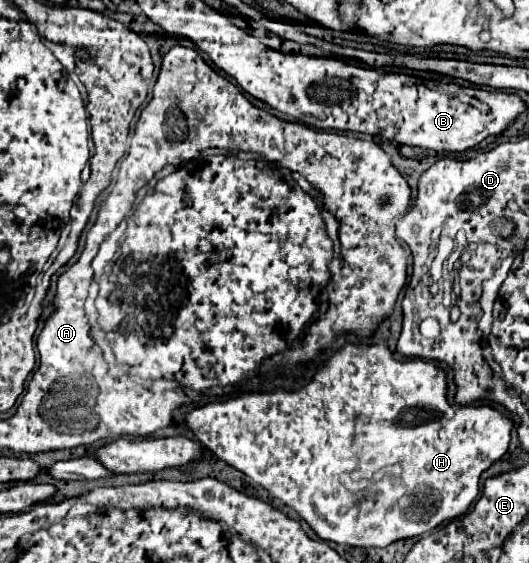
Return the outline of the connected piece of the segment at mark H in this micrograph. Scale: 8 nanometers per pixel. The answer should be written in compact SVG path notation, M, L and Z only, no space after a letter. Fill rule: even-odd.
M384 343L372 345L372 347L354 347L354 345L344 345L336 355L344 355L340 359L334 359L330 363L320 365L316 371L314 379L304 385L302 389L294 393L286 391L272 391L272 393L250 393L242 395L238 399L228 399L222 403L210 403L200 409L194 409L192 413L186 415L188 427L194 431L198 441L216 453L222 461L228 465L236 467L250 479L254 479L258 485L268 489L274 497L282 499L286 505L296 509L300 517L318 533L320 539L324 541L334 541L334 543L344 543L344 545L354 545L354 547L386 547L398 539L406 537L420 537L434 527L438 527L444 521L452 521L460 515L464 515L472 501L480 493L480 475L486 471L494 461L498 461L510 443L510 431L512 431L512 421L498 413L492 407L452 407L446 401L446 375L444 371L436 369L434 363L422 361L422 359L410 359L410 361L398 361L394 355L388 351ZM342 475L350 475L350 483L342 481Z

